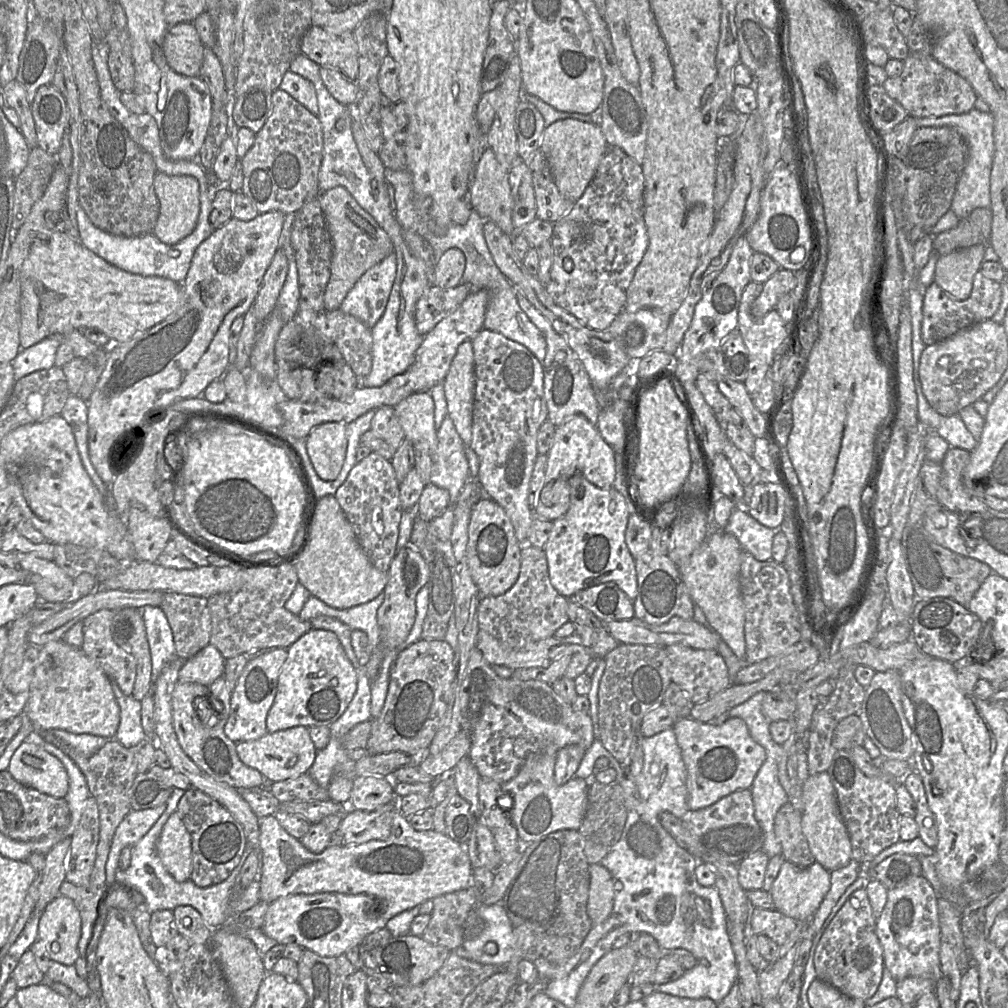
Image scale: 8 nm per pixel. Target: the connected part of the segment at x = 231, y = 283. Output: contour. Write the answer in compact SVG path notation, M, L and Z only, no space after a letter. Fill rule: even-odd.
M270 211L262 214L259 213L258 216L250 221L242 221L232 217L227 223L214 230L211 235L207 239L205 239L196 249L187 276L184 279L183 283L181 283L181 305L165 320L156 324L148 330L136 334L130 340L120 344L111 343L105 369L95 386L93 393L86 401L88 407L89 455L94 468L96 469L98 475L104 483L111 484L116 477L117 472L123 471L130 464L130 462L128 463L129 458L126 458L119 466L119 459L122 460L124 454L112 452L115 452L122 441L129 441L130 448L134 440L134 437L132 435L135 435L135 433L133 432L141 428L142 425L147 421L147 418L149 418L153 413L156 413L159 410L165 410L169 408L174 402L178 400L203 396L204 390L211 382L223 377L228 367L229 335L231 325L237 317L244 316L245 313L254 304L256 296L262 285L265 273L270 266L275 253L279 249L279 239L281 236L285 218L286 215L279 211Z

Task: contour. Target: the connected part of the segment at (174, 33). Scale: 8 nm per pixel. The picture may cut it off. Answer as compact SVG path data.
M192 22L169 26L162 49L168 65L183 76L200 76L205 46Z

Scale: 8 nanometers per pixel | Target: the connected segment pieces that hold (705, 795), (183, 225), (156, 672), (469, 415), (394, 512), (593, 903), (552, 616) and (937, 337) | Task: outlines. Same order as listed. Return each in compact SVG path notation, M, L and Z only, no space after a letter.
M729 717L720 725L680 718L672 727L687 770L687 805L691 810L708 807L741 789L749 789L766 759L765 749L750 736L744 720Z
M156 172L154 189L159 200L159 215L153 234L163 243L176 244L195 229L200 213L200 186L196 178L189 175L170 176Z
M146 605L142 612L152 663L152 684L156 682L165 665L178 658L172 629L164 611L159 606Z
M471 340L464 341L459 345L449 371L443 380L443 385L447 401L447 416L453 421L456 431L463 443L466 447L469 447L472 439L475 392L474 354Z
M371 452L354 465L334 496L371 563L378 570L387 572L397 552L399 524L402 516L399 482L391 461Z
M591 864L587 912L592 925L604 922L613 910L616 882L607 868Z
M522 545L520 573L516 583L506 593L480 599L479 629L496 638L502 645L514 650L530 643L553 637L557 629L569 621L568 599L551 585L546 554L543 549Z
M981 270L975 277L972 293L967 300L951 298L933 282L925 289L923 302L922 340L926 346L940 342L976 323L990 320L997 312L1002 298L1001 283L987 278Z

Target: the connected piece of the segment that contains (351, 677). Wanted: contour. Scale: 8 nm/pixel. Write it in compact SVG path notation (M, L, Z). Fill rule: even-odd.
M311 629L287 648L274 702L267 714L267 732L295 726L330 726L346 710L357 689L357 672L331 631Z

